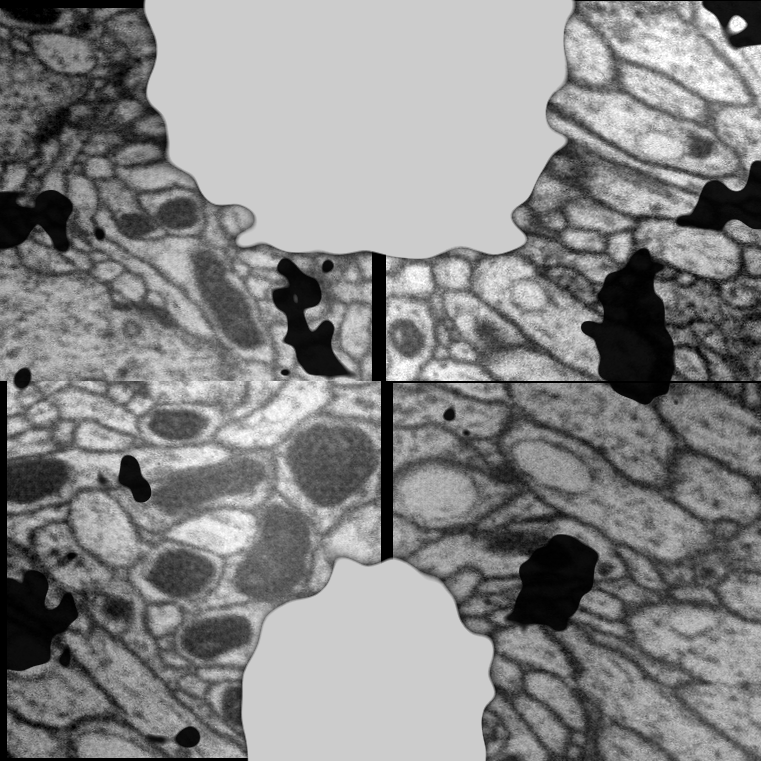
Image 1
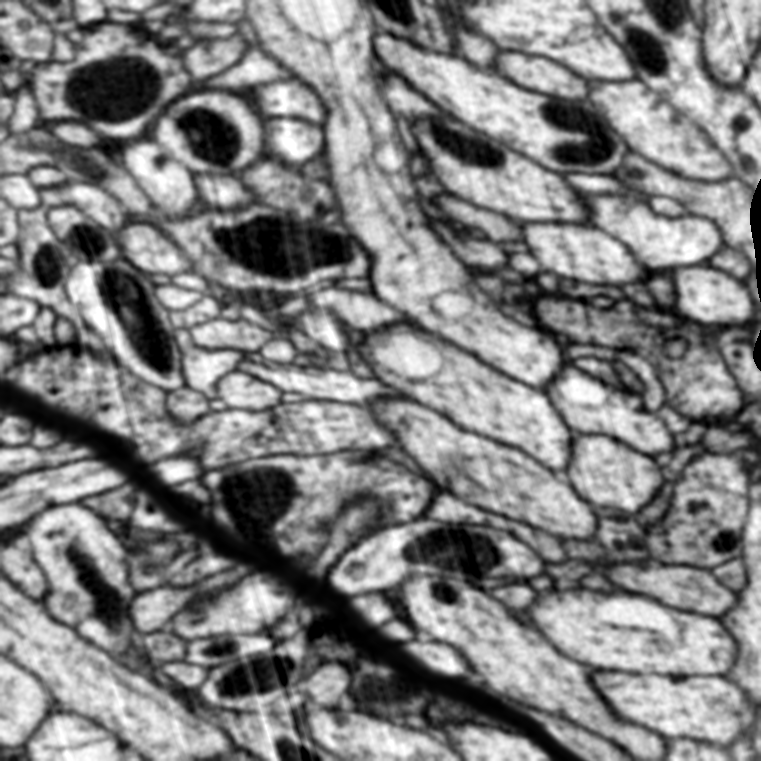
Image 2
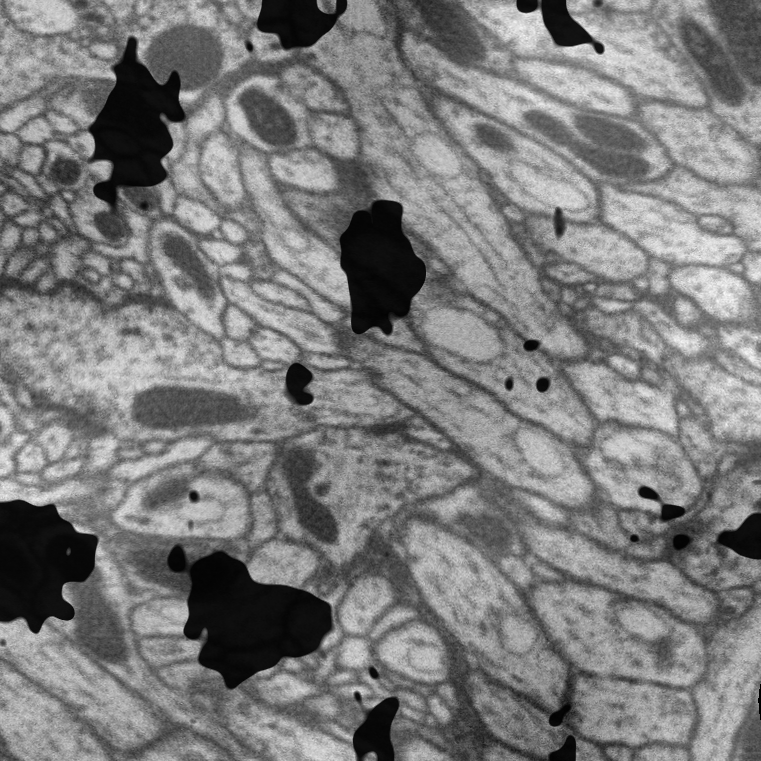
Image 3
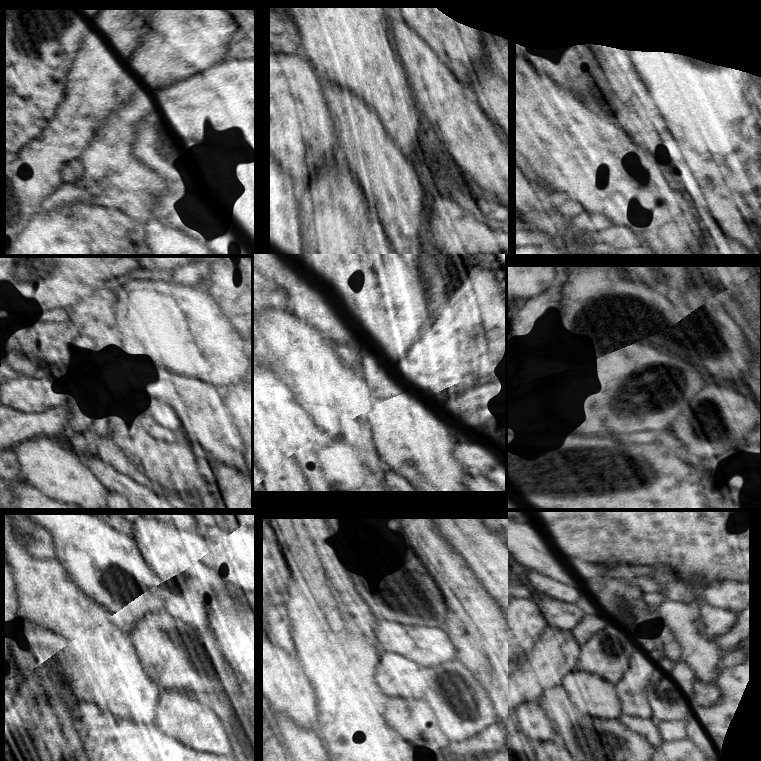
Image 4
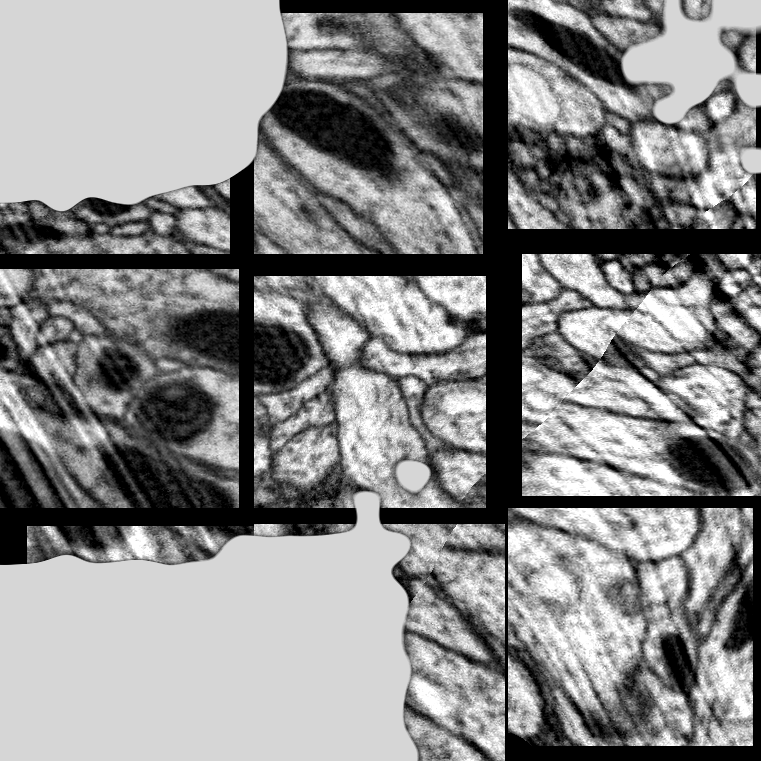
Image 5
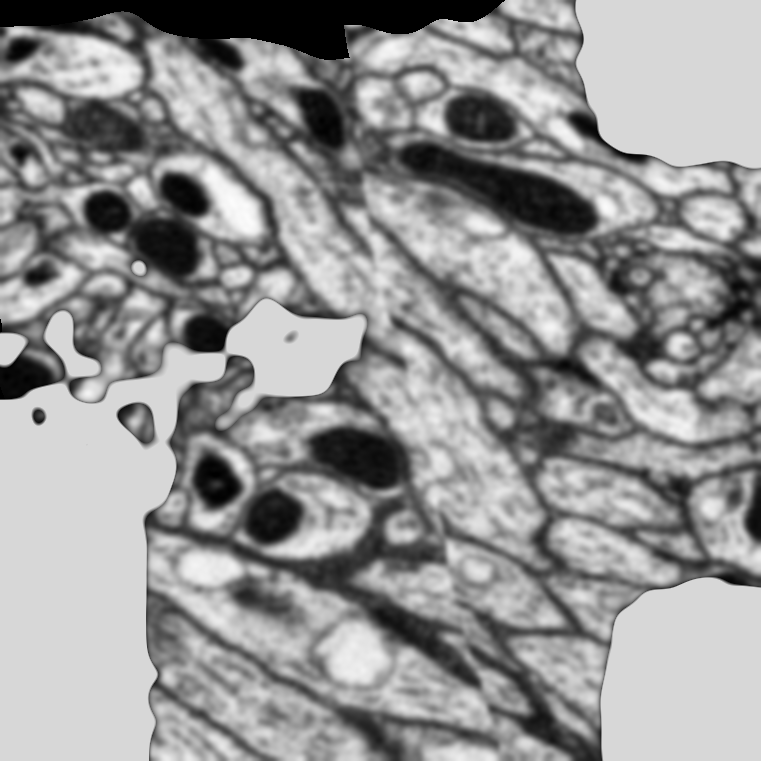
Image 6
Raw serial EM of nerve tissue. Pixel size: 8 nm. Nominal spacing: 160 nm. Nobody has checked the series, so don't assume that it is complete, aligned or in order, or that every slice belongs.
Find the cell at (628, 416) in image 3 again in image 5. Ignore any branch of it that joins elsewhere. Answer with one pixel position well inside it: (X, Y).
(573, 264)

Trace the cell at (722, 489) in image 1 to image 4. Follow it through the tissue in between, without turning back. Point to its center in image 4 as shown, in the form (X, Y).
(175, 328)

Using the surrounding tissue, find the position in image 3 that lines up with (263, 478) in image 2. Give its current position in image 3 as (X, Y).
(304, 441)

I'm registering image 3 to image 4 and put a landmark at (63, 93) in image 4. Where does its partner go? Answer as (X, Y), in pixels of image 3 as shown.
(748, 695)

